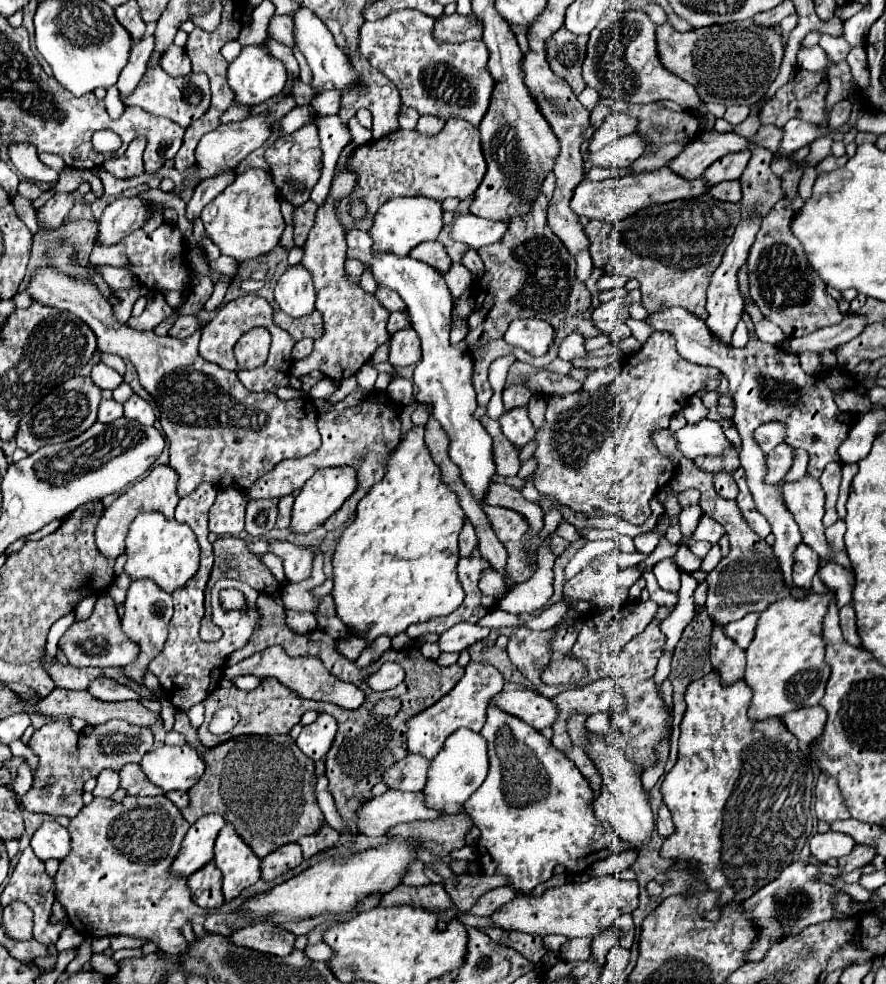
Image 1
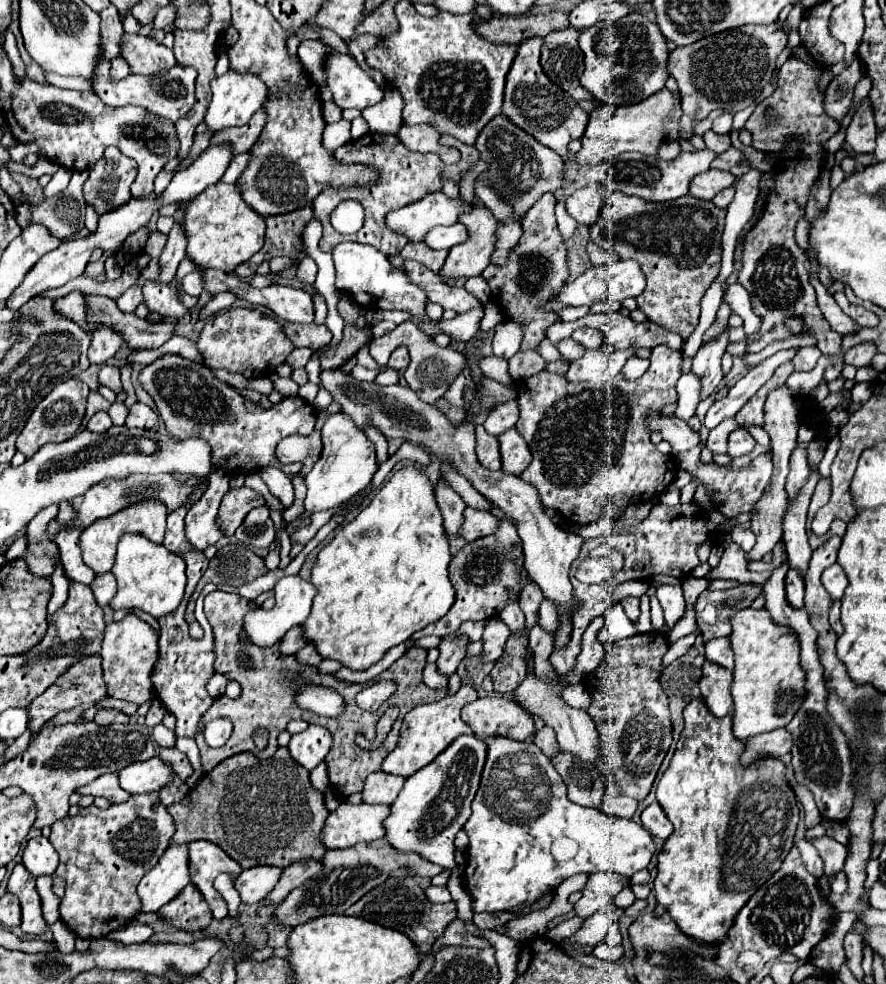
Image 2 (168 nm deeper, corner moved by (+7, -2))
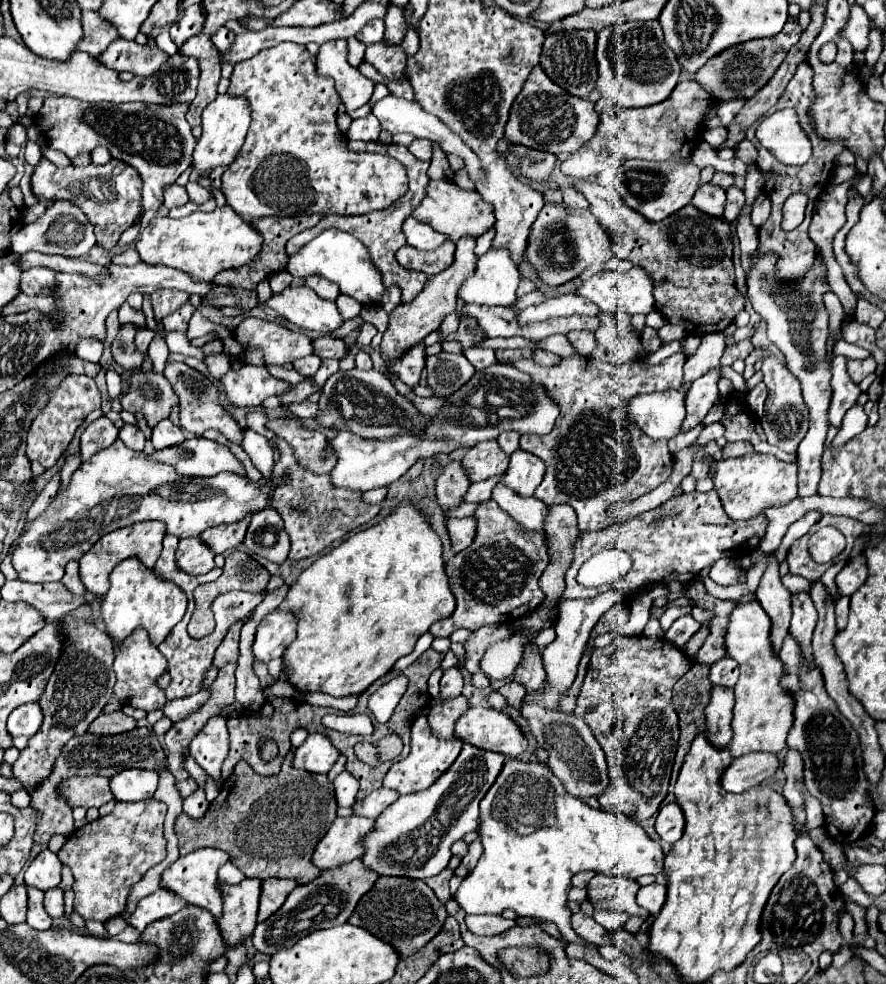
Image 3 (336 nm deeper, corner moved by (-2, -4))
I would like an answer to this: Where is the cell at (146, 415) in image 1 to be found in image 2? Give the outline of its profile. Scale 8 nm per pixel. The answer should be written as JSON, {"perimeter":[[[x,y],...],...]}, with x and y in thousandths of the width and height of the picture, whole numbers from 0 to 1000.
{"perimeter":[[[150,410],[146,414],[146,422],[141,426],[143,434],[159,434],[159,436],[173,436],[177,438],[179,426],[175,422],[175,418],[161,410]]]}

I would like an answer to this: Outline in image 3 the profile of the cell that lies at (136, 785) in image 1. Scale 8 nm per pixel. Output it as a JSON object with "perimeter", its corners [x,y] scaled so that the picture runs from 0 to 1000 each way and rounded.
{"perimeter":[[[113,788],[77,790],[77,792],[70,792],[63,802],[65,802],[65,810],[72,812],[81,822],[113,820],[129,812],[122,802],[122,792]]]}

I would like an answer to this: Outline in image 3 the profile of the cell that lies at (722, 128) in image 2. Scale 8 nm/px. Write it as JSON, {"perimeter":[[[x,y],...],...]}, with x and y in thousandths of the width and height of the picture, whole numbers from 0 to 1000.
{"perimeter":[[[806,129],[806,131],[797,131],[797,133],[795,133],[795,143],[797,143],[797,145],[801,145],[804,149],[813,149],[819,137],[822,137],[819,129]]]}

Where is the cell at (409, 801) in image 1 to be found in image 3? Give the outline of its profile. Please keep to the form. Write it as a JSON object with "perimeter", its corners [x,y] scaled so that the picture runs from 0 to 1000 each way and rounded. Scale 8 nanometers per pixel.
{"perimeter":[[[402,828],[377,832],[370,847],[359,855],[354,863],[352,879],[361,885],[370,885],[402,873],[406,867],[406,851],[418,847],[420,838],[422,832]]]}

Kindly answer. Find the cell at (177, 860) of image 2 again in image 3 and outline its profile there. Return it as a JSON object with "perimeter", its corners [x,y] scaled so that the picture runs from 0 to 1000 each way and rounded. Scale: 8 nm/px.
{"perimeter":[[[178,903],[176,908],[163,912],[153,926],[142,934],[144,940],[149,940],[156,946],[163,946],[169,938],[192,932],[196,928],[201,928],[208,922],[208,916],[203,916],[203,912],[194,912],[194,908],[190,908],[190,903]]]}

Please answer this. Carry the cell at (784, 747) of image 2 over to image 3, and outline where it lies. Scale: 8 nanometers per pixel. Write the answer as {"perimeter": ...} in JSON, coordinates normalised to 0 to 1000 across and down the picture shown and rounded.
{"perimeter":[[[844,765],[840,769],[833,769],[817,782],[817,788],[813,790],[813,798],[822,806],[840,806],[858,796],[862,796],[867,790],[871,790],[878,782],[878,771],[871,765]]]}

